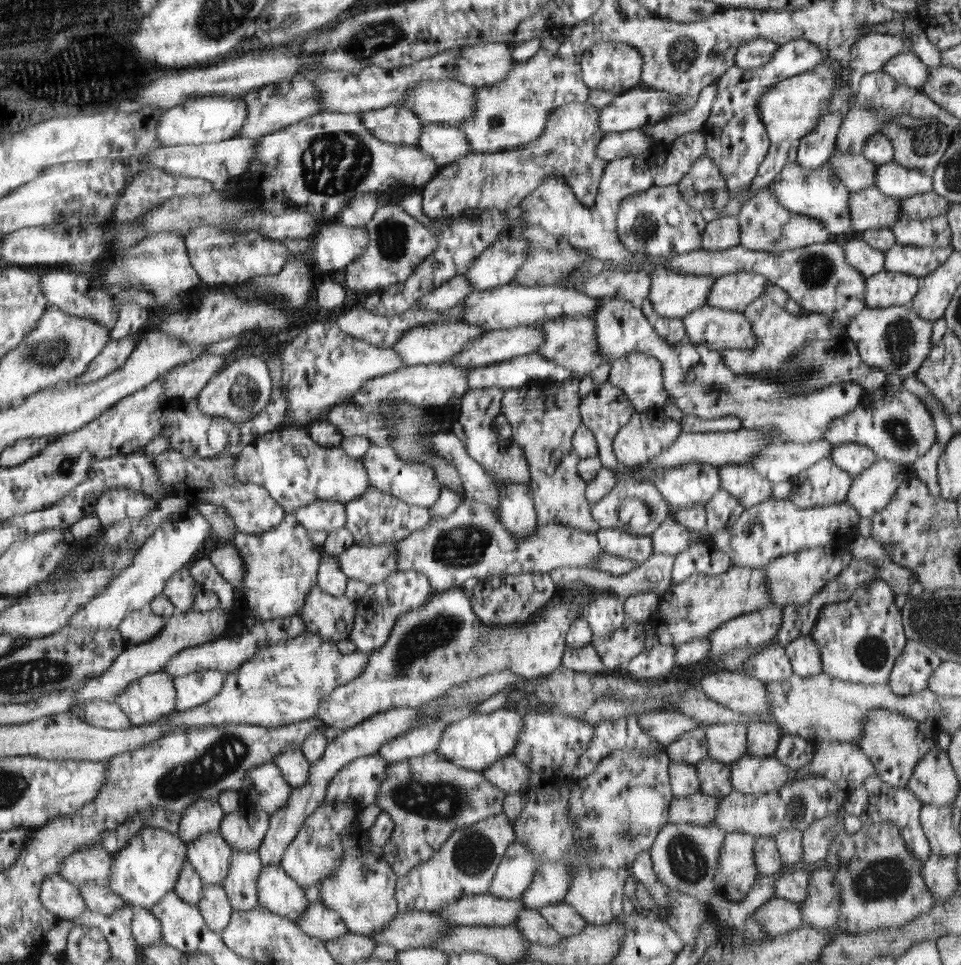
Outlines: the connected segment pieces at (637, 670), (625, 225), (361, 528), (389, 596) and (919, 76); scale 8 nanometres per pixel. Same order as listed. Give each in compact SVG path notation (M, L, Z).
M658 643L647 652L632 658L621 670L640 680L663 681L676 662L676 646Z
M677 184L652 185L644 191L632 193L620 201L616 213L616 233L620 243L628 253L648 257L671 258L700 250L700 238L706 224L700 211L686 204Z
M372 486L360 497L345 503L345 510L347 515L345 527L352 533L358 546L382 546L390 542L399 542L414 530L424 527L432 518L426 508L406 504L403 500Z
M414 569L398 570L384 581L369 585L364 596L355 601L354 623L348 639L356 643L356 650L366 654L372 653L374 649L382 647L390 639L392 629L395 628L400 615L423 605L434 592L436 591L427 575Z
M908 51L888 59L882 69L899 83L920 89L926 83L930 68L916 54Z

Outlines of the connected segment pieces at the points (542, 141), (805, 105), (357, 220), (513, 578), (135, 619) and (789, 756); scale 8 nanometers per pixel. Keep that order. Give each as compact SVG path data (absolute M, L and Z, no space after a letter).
M570 102L552 109L544 133L536 140L518 145L516 149L476 154L447 164L425 185L422 208L428 217L458 215L464 210L496 209L500 211L518 205L547 178L562 177L574 196L586 205L594 204L599 194L606 160L596 154L596 147L604 137L600 128L599 109L588 104Z
M822 60L813 69L797 74L792 78L780 80L772 88L768 88L768 92L764 92L764 96L760 98L758 105L760 105L760 117L762 117L762 122L768 131L768 138L771 139L771 148L768 150L763 164L760 165L750 190L742 196L742 200L735 202L734 196L732 196L731 201L724 208L726 214L737 215L745 200L749 200L752 195L760 194L779 176L787 164L787 153L792 142L806 136L808 132L812 132L820 122L822 110L824 112L828 110L830 96L836 90L836 78L839 75L840 69L836 70L827 64L826 60Z
M380 192L358 193L339 215L338 222L347 227L362 227L372 220L381 205Z
M520 573L520 574L496 574L479 579L476 586L469 593L472 611L484 623L508 625L514 622L524 623L544 604L552 599L557 588L550 578L549 573Z
M147 607L128 613L116 628L127 645L133 646L156 637L164 626L165 618L150 612Z
M786 735L779 740L774 757L790 771L807 766L813 758L815 744L796 735Z

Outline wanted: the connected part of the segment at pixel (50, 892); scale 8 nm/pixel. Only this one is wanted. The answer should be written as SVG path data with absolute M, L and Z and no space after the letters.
M58 873L48 875L42 881L40 899L48 912L52 912L59 920L81 921L88 909L79 889Z

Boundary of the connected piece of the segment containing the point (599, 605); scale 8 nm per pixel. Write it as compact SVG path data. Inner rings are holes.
M608 592L598 593L598 597L592 599L584 617L593 630L594 637L606 637L620 628L626 620L625 600L624 597L610 595Z

